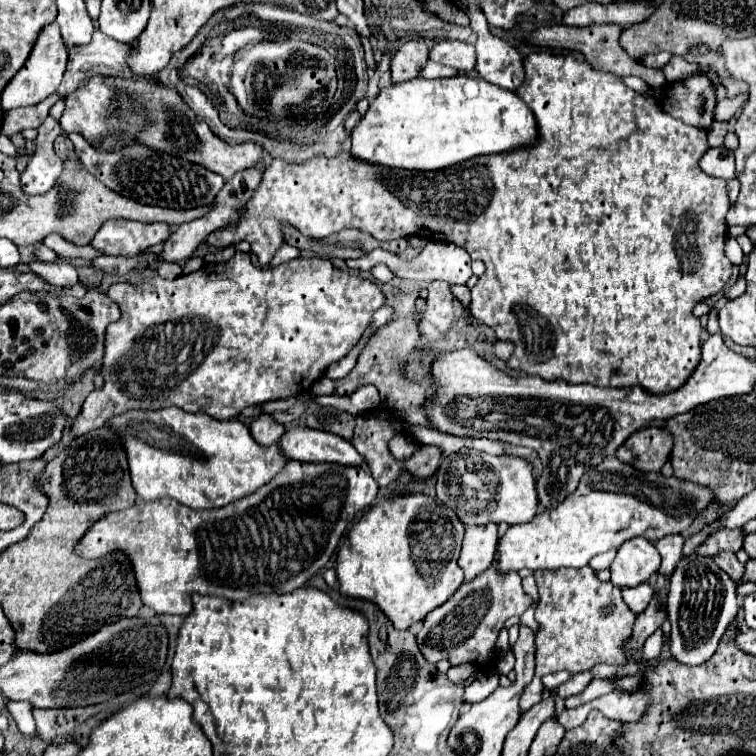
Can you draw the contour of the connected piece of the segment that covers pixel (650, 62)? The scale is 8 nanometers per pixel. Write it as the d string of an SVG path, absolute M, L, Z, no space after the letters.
M668 52L650 54L650 56L646 56L646 58L642 60L642 64L650 66L650 68L664 68L664 66L670 62L670 58L672 58L672 54L668 54Z

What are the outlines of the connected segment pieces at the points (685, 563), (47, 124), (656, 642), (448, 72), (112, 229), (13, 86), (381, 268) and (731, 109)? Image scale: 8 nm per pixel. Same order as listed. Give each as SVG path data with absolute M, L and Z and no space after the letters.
M690 554L682 558L670 576L668 590L668 620L672 622L670 632L670 654L688 666L706 662L726 630L736 618L736 584L722 572L712 558Z
M49 115L37 131L36 150L22 172L22 188L26 194L48 192L62 172L62 160L54 151L54 142L61 134L58 121Z
M660 628L654 632L645 642L642 649L642 658L641 662L650 660L659 656L662 648L662 634L663 631Z
M432 60L426 64L426 70L422 70L422 78L448 78L448 76L456 76L458 70L452 70L448 66L440 66L440 64L434 64Z
M110 220L106 222L92 240L92 246L110 256L136 256L142 250L162 244L170 236L168 224L164 222L132 222L132 220Z
M52 22L52 24L44 26L44 30L40 30L38 40L36 40L26 64L18 70L18 74L4 88L2 108L12 110L12 108L20 108L20 106L32 106L32 104L38 104L40 100L48 98L52 92L56 92L56 88L62 82L62 74L66 70L66 60L68 60L68 46L64 46L64 40L60 38L60 28L56 26L56 22Z
M384 264L374 266L374 268L372 268L372 276L376 278L376 282L378 282L378 284L388 284L388 282L394 278L394 274L392 274Z
M740 94L736 98L725 98L718 101L714 109L714 118L720 122L728 122L742 108L746 98L748 98L746 94Z

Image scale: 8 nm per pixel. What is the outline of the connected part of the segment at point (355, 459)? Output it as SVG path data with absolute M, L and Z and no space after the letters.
M292 428L280 440L284 454L298 462L330 462L342 466L366 466L364 458L356 452L356 448L330 432L312 430L312 428Z

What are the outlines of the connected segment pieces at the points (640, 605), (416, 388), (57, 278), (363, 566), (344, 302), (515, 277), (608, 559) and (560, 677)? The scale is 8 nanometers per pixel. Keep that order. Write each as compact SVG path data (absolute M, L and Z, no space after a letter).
M646 582L646 584L640 584L636 588L622 588L622 596L624 596L624 602L626 606L634 612L634 614L640 614L646 610L650 598L652 598L654 590L652 586Z
M398 318L396 322L390 322L386 326L382 326L370 340L368 344L362 348L360 356L358 356L358 362L354 366L354 370L342 378L342 380L330 380L330 378L320 378L314 386L312 386L312 392L316 396L322 396L322 394L336 394L336 396L350 396L354 394L360 386L366 386L366 384L374 384L382 396L382 400L392 408L396 410L402 418L406 418L408 422L412 424L420 424L420 426L430 426L430 418L428 418L428 412L426 412L426 406L428 402L432 400L432 394L420 386L420 384L414 384L410 380L406 380L402 374L400 374L400 366L406 364L406 358L408 354L412 352L412 348L416 346L418 342L418 328L414 324L414 318Z
M37 260L30 264L30 270L52 286L74 286L78 282L76 268L72 264L68 264L66 260L52 263Z
M414 494L384 500L372 506L348 532L336 558L336 576L340 584L340 594L350 598L360 598L376 604L384 616L392 622L396 630L408 630L424 616L442 606L464 582L462 570L456 560L460 554L464 538L464 526L448 506L440 506L436 498Z
M236 252L228 262L222 262L218 266L204 266L192 274L186 276L178 276L174 280L164 280L158 274L154 274L150 278L148 284L144 286L130 286L130 284L112 284L106 292L114 302L118 302L122 316L118 322L110 324L104 336L104 360L102 360L102 378L104 378L104 386L100 390L92 390L82 406L80 416L74 420L74 430L76 434L86 434L92 428L102 426L106 420L120 416L128 410L162 410L164 406L180 406L186 412L206 412L216 420L230 420L236 418L244 408L248 406L256 406L256 404L264 404L268 400L278 400L278 398L296 398L300 394L306 392L306 382L308 382L308 390L310 386L326 372L326 368L344 358L360 340L360 336L364 334L364 330L370 324L372 314L386 302L384 294L380 292L380 288L360 276L354 276L350 272L342 272L336 270L328 260L322 258L298 258L298 260L290 260L284 262L276 268L256 268L250 260L250 254L244 252Z
M528 54L524 58L524 70L526 78L516 90L516 94L530 106L530 110L536 116L538 122L538 140L534 146L520 148L506 154L494 154L494 156L480 156L472 158L470 162L462 162L460 166L450 166L448 170L436 170L428 174L420 172L408 172L408 170L392 170L386 166L372 166L368 162L356 162L348 150L342 150L336 158L312 158L306 162L288 162L274 158L272 164L266 168L264 178L260 186L256 188L256 194L248 200L246 212L234 226L234 232L212 232L208 236L208 244L212 246L228 246L238 244L246 240L252 246L252 252L258 256L260 264L266 266L274 252L282 244L274 244L274 222L286 220L296 230L300 230L308 238L324 238L330 236L342 228L356 228L362 232L372 234L376 240L396 240L396 238L408 238L408 236L420 236L426 240L438 240L438 242L452 242L460 248L464 248L472 258L480 258L486 264L486 272L480 276L478 284L472 288L472 300L468 304L468 312L474 320L490 326L498 340L512 342L516 348L512 356L506 360L508 368L516 372L524 372L528 376L540 376L546 380L564 380L568 384L578 382L590 382L600 388L632 388L640 386L650 394L666 394L674 392L684 382L688 382L688 376L692 376L692 370L696 370L700 362L700 334L702 324L692 314L694 306L724 290L732 276L732 264L724 256L724 244L726 244L726 226L724 226L724 214L730 208L728 202L728 188L724 180L712 178L700 170L698 162L708 150L706 132L692 128L684 124L682 120L672 118L670 114L662 112L658 102L652 102L644 98L642 94L634 92L632 88L624 86L618 76L596 72L586 62L578 62L570 56L554 56L554 54Z
M606 552L606 554L600 554L600 556L596 556L594 560L592 560L592 568L594 570L608 570L610 568L610 564L612 564L612 560L614 560L614 556L616 554L612 554L612 552Z
M556 672L556 674L546 674L546 676L542 678L542 684L544 684L546 688L556 688L556 686L560 686L562 682L566 682L566 678L570 678L570 674L568 674L568 672Z

